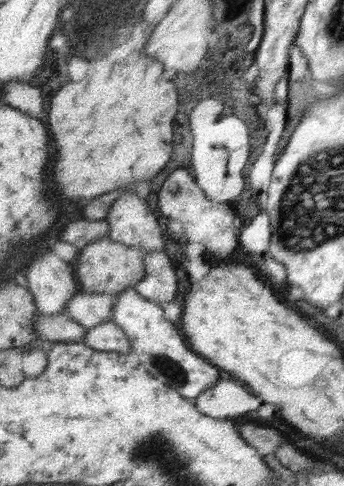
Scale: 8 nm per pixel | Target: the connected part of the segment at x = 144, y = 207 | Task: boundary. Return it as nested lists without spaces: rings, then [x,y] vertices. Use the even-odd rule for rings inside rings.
[[[127,188],[123,189],[123,194],[113,202],[105,221],[109,222],[109,238],[114,241],[138,247],[144,252],[165,251],[165,240],[159,221],[149,209],[148,200],[139,198],[134,189],[131,192],[127,192]]]

